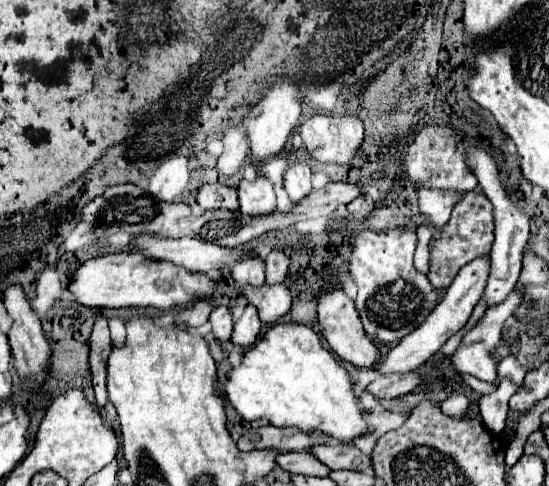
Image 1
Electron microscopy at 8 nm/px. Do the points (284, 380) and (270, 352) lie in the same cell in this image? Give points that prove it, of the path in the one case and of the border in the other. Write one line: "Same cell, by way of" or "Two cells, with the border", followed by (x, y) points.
Same cell, by way of (280, 366)

